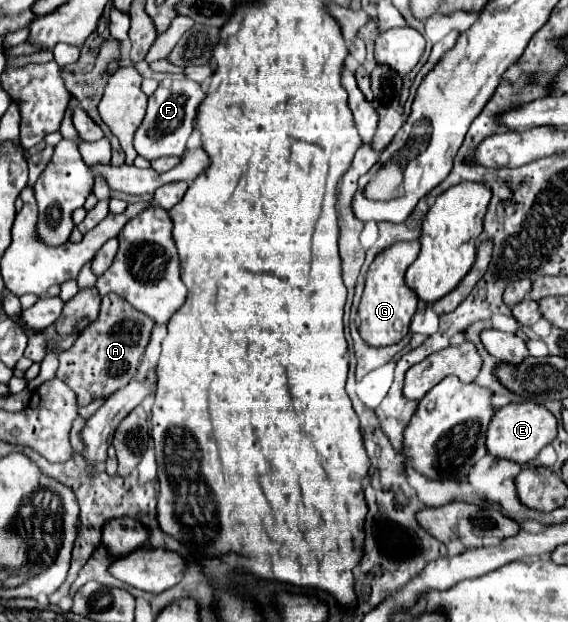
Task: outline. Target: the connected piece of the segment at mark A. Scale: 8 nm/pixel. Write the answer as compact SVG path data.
M114 293L104 295L98 319L90 323L86 331L80 331L76 343L70 349L58 355L60 367L56 377L76 393L80 407L86 407L98 397L108 397L112 391L124 387L134 377L140 357L146 351L152 327L152 319L130 307L126 299Z

